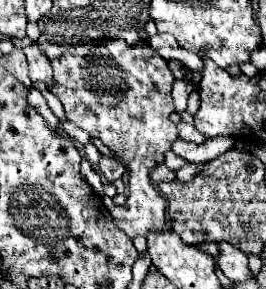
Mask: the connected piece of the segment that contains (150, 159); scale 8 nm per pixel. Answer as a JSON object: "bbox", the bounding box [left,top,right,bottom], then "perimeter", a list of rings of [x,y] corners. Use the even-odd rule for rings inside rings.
{"bbox":[51,39,179,237],"perimeter":[[[117,39],[93,41],[93,47],[89,47],[89,51],[85,51],[85,63],[89,63],[89,67],[81,67],[81,43],[71,45],[61,57],[53,59],[51,65],[53,65],[53,81],[55,83],[51,87],[51,93],[55,93],[59,97],[59,101],[63,103],[65,115],[71,123],[81,127],[89,135],[101,139],[101,143],[111,153],[115,153],[117,159],[121,159],[127,165],[127,169],[129,169],[127,201],[123,205],[113,205],[109,211],[115,219],[115,225],[121,227],[121,231],[125,231],[125,235],[129,235],[129,237],[147,235],[149,231],[165,229],[167,199],[163,199],[161,193],[157,191],[157,187],[151,183],[151,169],[165,163],[165,151],[169,151],[173,141],[179,139],[175,123],[171,123],[171,119],[169,119],[169,115],[173,113],[171,89],[173,89],[175,77],[169,71],[167,61],[151,45],[149,45],[149,51],[133,51],[133,47],[129,47],[129,43],[121,41],[121,55],[117,55],[117,59],[109,59],[109,55],[105,55],[105,59],[101,59],[101,47],[117,47]]]}

